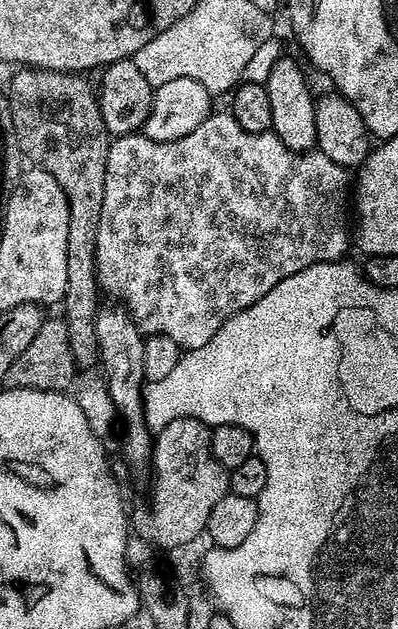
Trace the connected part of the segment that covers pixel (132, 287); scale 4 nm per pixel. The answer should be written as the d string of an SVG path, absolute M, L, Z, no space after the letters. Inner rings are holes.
M211 113L208 118L192 133L172 141L154 141L144 133L123 135L109 144L107 153L106 176L104 177L104 199L100 210L99 227L96 229L95 261L97 264L97 286L103 292L115 295L121 301L130 317L143 336L167 335L176 341L179 349L187 352L200 349L207 341L216 337L216 329L228 317L248 309L268 289L280 285L284 277L292 277L292 273L300 273L300 269L308 269L317 263L336 263L342 255L352 247L352 231L346 228L346 207L348 211L348 192L352 187L352 179L347 168L342 167L323 151L293 151L280 141L273 130L252 133L240 129L240 125L228 113Z

